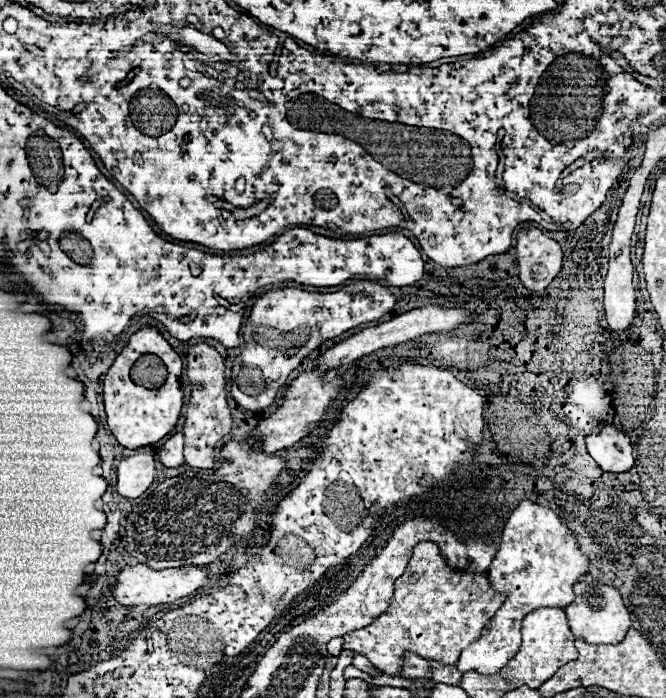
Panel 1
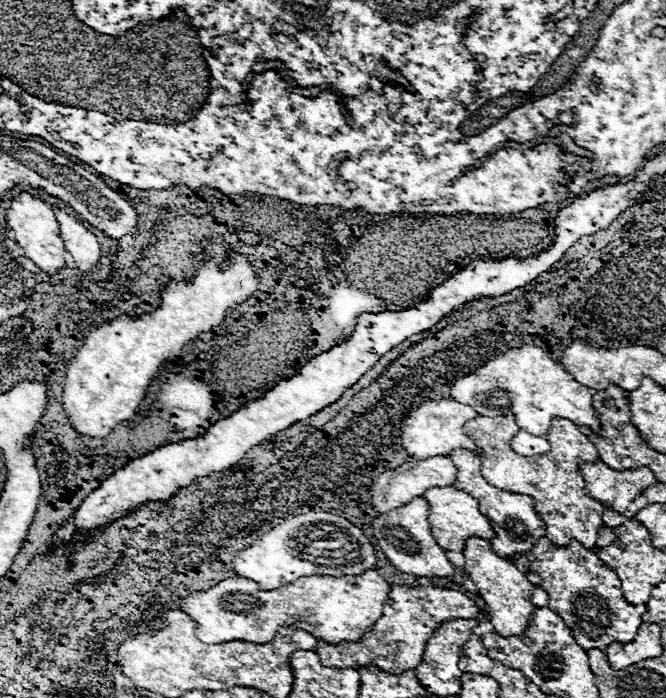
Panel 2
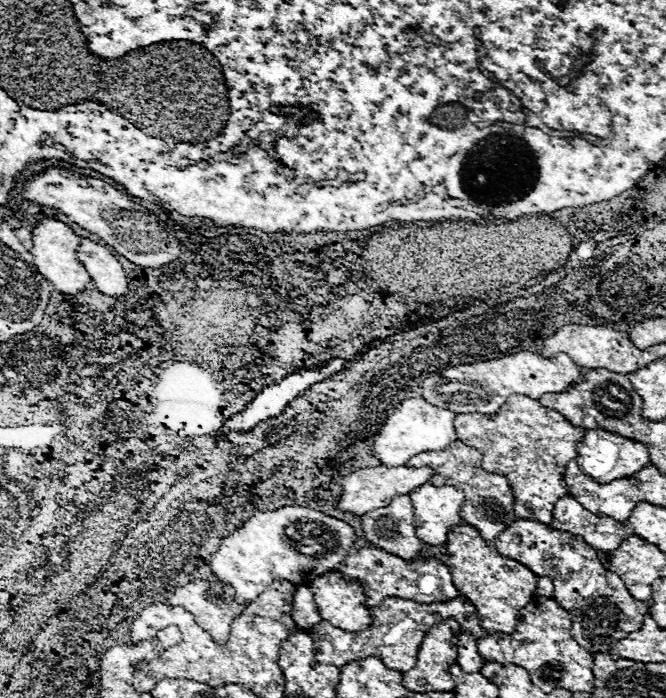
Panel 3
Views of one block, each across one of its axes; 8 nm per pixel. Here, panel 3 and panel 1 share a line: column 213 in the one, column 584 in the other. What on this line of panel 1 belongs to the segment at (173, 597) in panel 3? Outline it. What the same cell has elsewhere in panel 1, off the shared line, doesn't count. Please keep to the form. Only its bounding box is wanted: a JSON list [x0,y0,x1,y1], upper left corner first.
[564,580,632,644]

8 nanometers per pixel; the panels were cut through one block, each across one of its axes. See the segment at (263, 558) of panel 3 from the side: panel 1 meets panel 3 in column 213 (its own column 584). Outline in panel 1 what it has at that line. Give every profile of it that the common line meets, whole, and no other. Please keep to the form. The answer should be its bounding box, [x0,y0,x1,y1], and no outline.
[456,500,588,674]

